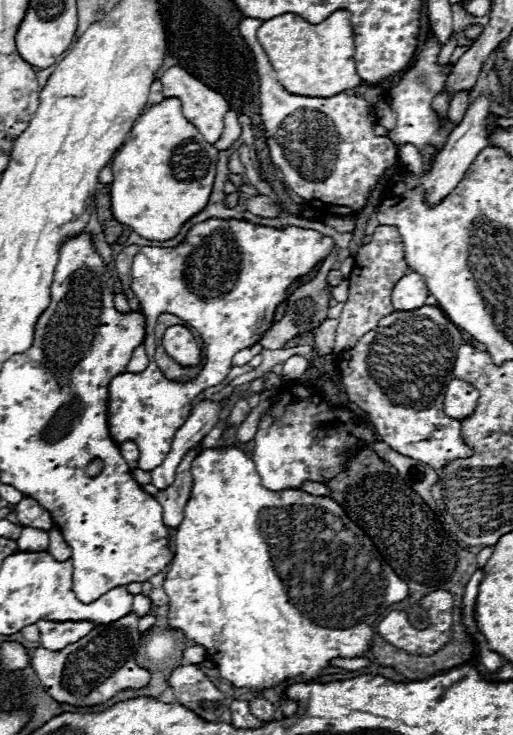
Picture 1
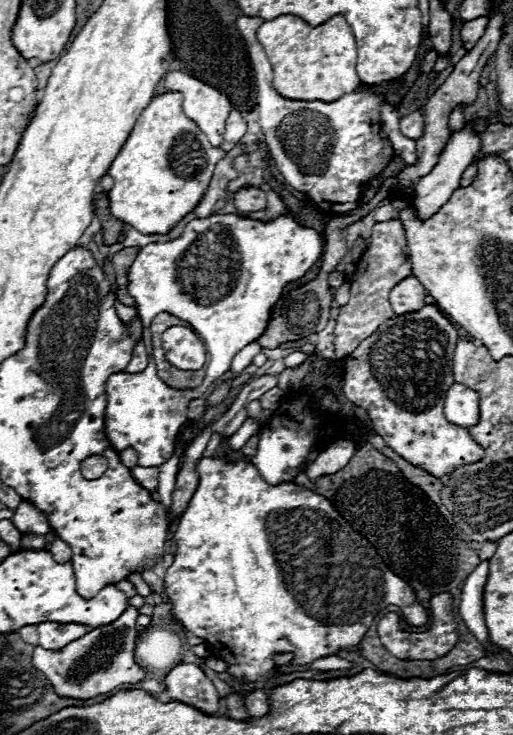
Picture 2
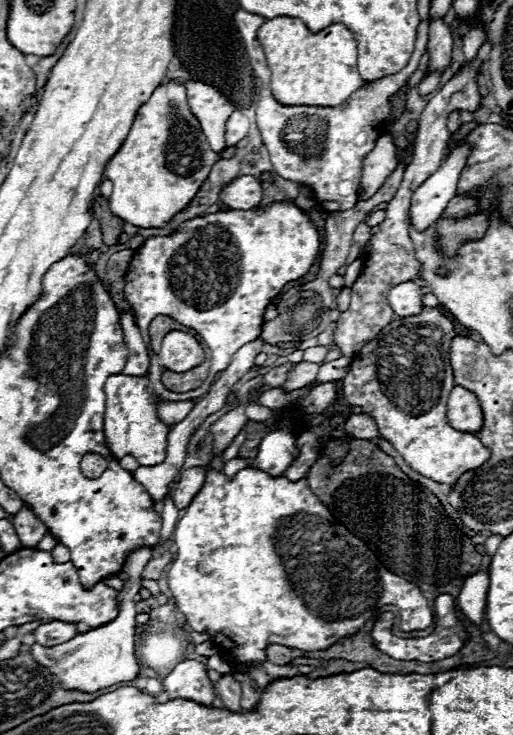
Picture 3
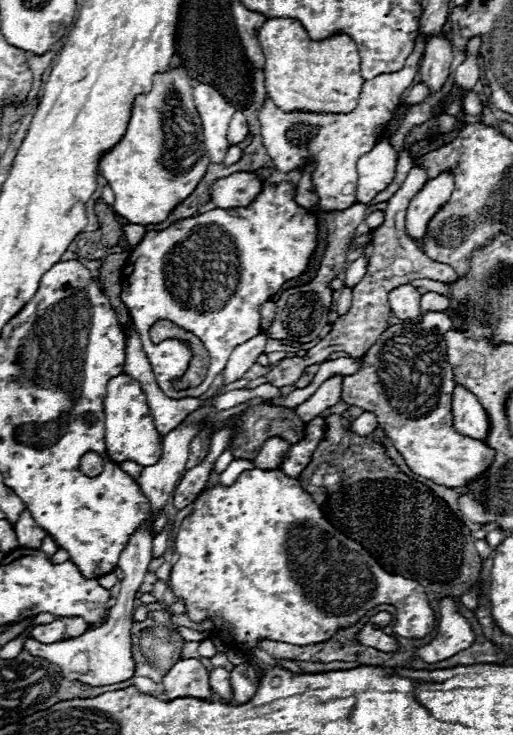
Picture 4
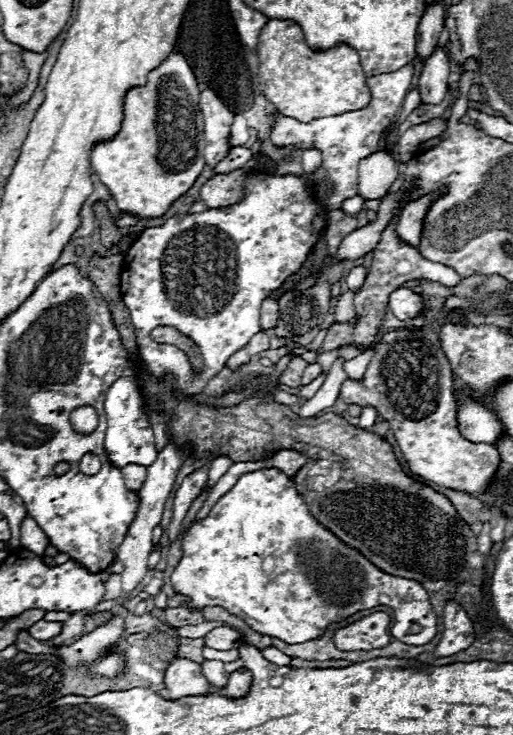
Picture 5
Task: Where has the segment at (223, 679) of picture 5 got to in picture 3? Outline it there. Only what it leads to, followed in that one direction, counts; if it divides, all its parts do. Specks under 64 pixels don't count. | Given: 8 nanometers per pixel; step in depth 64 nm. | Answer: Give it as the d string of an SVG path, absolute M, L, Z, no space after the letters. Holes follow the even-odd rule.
M224 674L222 680L216 684L216 694L222 698L222 702L224 702L224 706L228 710L232 710L232 712L240 712L242 710L242 706L240 706L242 690L240 690L240 684L234 682L230 674Z

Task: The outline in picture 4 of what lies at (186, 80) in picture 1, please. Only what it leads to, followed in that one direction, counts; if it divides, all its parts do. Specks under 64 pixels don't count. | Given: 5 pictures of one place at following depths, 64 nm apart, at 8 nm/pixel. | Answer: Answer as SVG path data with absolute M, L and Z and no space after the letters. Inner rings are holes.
M198 84L194 86L194 104L202 120L202 130L204 130L204 144L210 156L210 162L222 162L224 154L228 150L228 124L232 114L236 112L222 96L218 90L214 90L208 84Z

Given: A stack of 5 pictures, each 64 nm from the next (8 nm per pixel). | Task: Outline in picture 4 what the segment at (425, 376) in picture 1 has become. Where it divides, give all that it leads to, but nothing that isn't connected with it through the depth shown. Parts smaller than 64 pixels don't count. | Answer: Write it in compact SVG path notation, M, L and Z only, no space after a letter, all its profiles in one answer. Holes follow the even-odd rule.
M426 312L422 322L416 324L394 324L384 330L384 334L368 348L362 356L362 366L356 374L344 376L342 380L342 400L350 406L360 406L366 412L374 412L378 418L378 426L392 440L396 450L402 454L408 468L432 480L434 484L456 488L466 486L466 482L474 480L494 462L494 450L486 446L482 440L474 440L462 436L452 426L452 390L456 386L452 366L446 358L446 342L444 334L452 328L452 320L446 312Z

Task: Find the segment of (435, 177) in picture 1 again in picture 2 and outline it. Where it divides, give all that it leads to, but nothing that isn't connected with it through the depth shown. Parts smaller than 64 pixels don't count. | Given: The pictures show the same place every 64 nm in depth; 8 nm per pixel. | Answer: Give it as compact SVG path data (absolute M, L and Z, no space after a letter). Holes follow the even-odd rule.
M476 118L468 120L462 130L450 134L450 140L448 140L448 144L444 146L444 150L442 150L442 154L440 154L440 162L432 168L430 174L426 174L424 178L420 178L420 182L416 184L412 198L414 198L414 206L416 206L416 210L418 210L418 216L420 216L422 220L430 218L440 206L444 206L444 202L448 202L448 198L452 196L452 192L460 186L460 180L462 180L464 170L466 170L466 168L472 164L472 160L478 156L482 144L480 144L478 132L474 130L474 120L476 120Z

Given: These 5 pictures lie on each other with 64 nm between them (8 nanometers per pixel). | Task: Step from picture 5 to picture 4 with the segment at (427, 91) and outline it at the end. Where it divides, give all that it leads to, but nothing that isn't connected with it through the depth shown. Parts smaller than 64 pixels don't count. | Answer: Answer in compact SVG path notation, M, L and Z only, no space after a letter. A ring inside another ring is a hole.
M444 32L432 34L426 42L426 52L420 62L420 76L422 82L430 86L432 92L438 92L448 74L450 74L450 62L452 62L452 44L446 38Z

